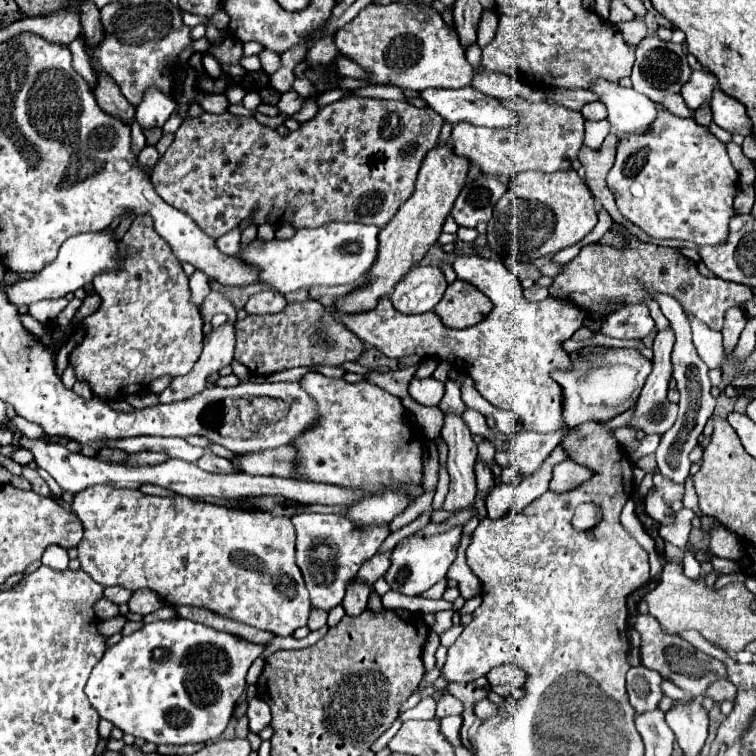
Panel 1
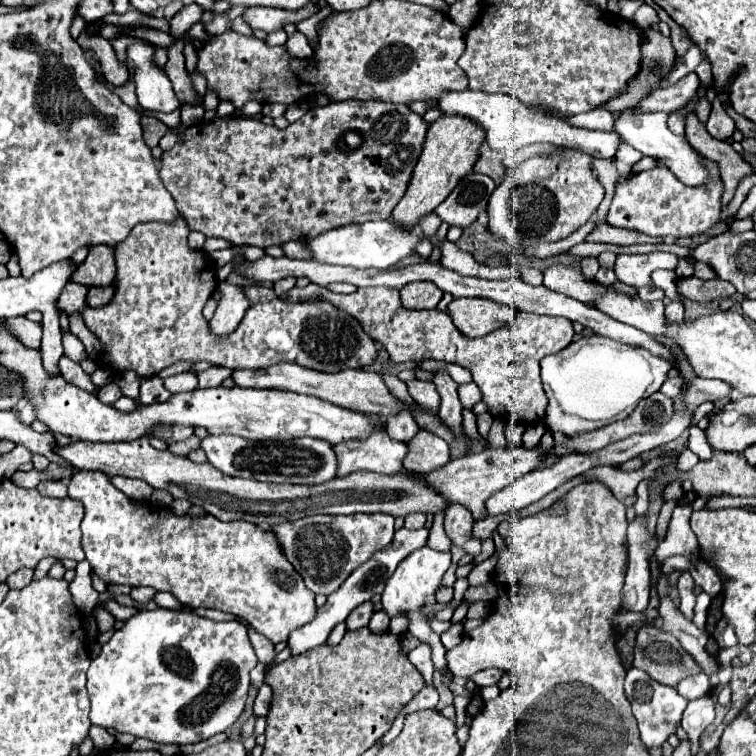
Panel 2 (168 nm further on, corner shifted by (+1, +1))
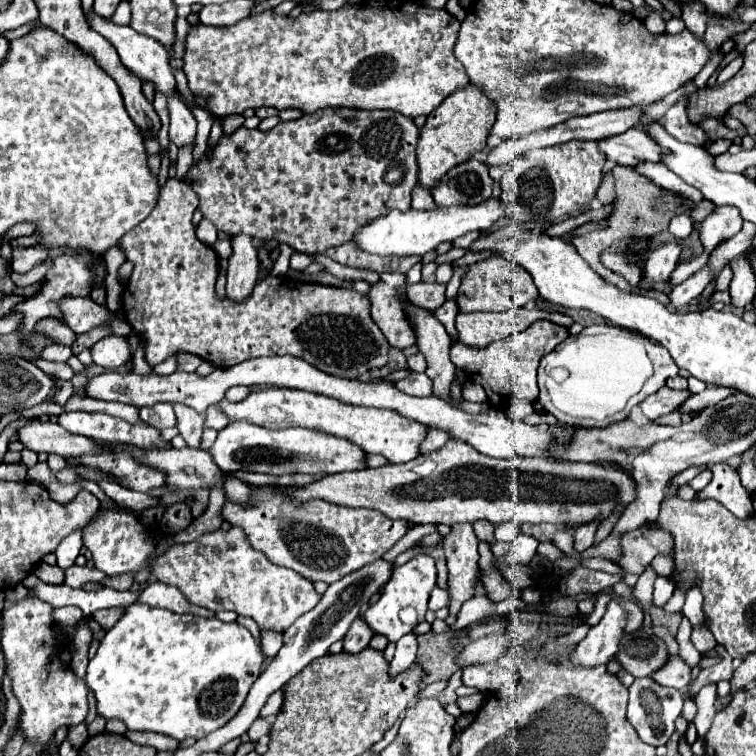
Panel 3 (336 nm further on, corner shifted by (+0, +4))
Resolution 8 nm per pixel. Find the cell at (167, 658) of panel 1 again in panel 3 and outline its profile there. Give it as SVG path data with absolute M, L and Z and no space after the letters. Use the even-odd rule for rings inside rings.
M133 603L129 607L125 607L121 619L105 633L105 637L101 639L99 643L99 649L95 653L95 657L89 661L89 667L87 667L87 685L93 689L95 697L97 697L97 713L103 715L105 719L121 719L129 729L135 729L135 731L153 731L153 733L163 733L163 735L169 735L177 741L183 741L187 737L193 737L193 739L201 739L209 733L213 733L215 729L223 727L227 721L231 721L235 717L235 713L241 709L241 705L245 703L245 697L251 689L251 685L257 681L257 677L261 675L261 665L263 665L263 653L255 641L255 637L243 627L239 625L237 621L233 623L223 623L219 621L217 617L211 617L211 619L205 619L205 617L195 617L195 615L179 615L179 613L173 613L173 611L167 611L167 609L157 609L157 607L151 607L147 603Z

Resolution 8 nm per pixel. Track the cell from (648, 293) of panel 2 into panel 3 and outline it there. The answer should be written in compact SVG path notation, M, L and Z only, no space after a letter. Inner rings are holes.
M669 241L665 245L657 247L655 251L649 251L649 257L645 263L645 277L641 279L639 287L643 291L647 291L657 281L669 279L677 267L679 253L681 253L681 243L677 243L677 241Z

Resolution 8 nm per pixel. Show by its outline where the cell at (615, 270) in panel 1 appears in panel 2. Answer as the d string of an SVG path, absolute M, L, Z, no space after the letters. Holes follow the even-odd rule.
M688 276L688 278L678 278L676 282L678 292L692 302L712 302L712 300L724 300L728 296L734 296L736 290L732 284L720 280L720 278L712 278L712 280L700 280L696 276Z

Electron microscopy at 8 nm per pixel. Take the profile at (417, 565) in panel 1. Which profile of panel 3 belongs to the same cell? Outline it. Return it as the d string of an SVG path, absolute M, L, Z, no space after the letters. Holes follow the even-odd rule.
M419 553L415 555L411 561L407 561L405 565L397 567L389 579L389 583L385 585L385 591L381 593L379 601L375 601L365 613L361 613L361 619L371 627L371 631L375 635L383 635L387 637L391 643L399 641L403 635L411 633L415 625L407 625L399 619L399 611L405 607L413 607L417 611L417 623L421 623L425 619L425 611L427 611L427 601L429 601L429 593L435 587L437 581L437 569L435 569L435 557L429 553Z

